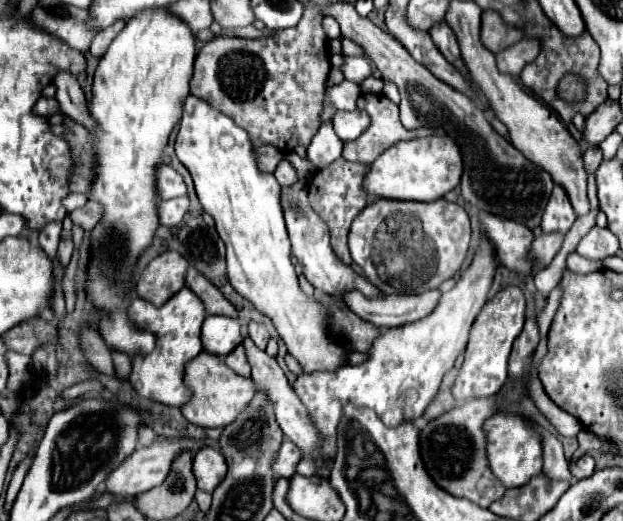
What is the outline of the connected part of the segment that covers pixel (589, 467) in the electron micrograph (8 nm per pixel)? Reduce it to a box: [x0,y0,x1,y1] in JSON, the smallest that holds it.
[571,455,595,479]

